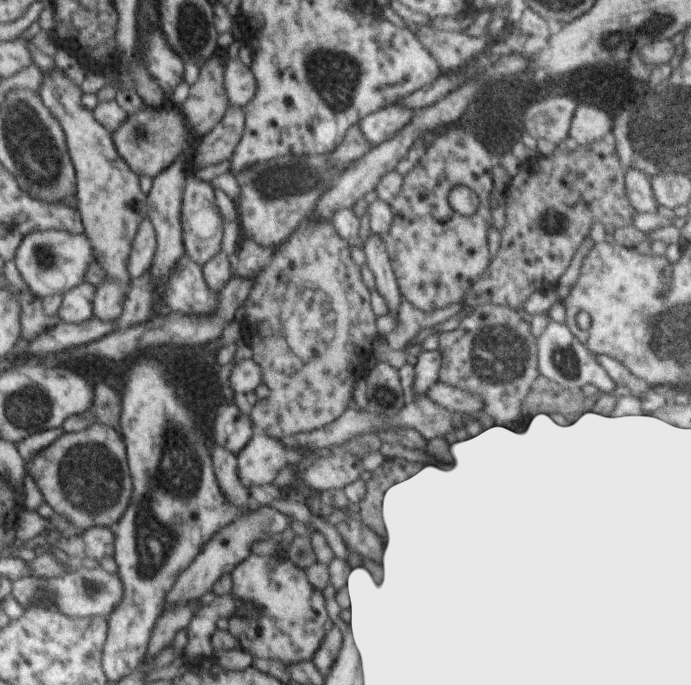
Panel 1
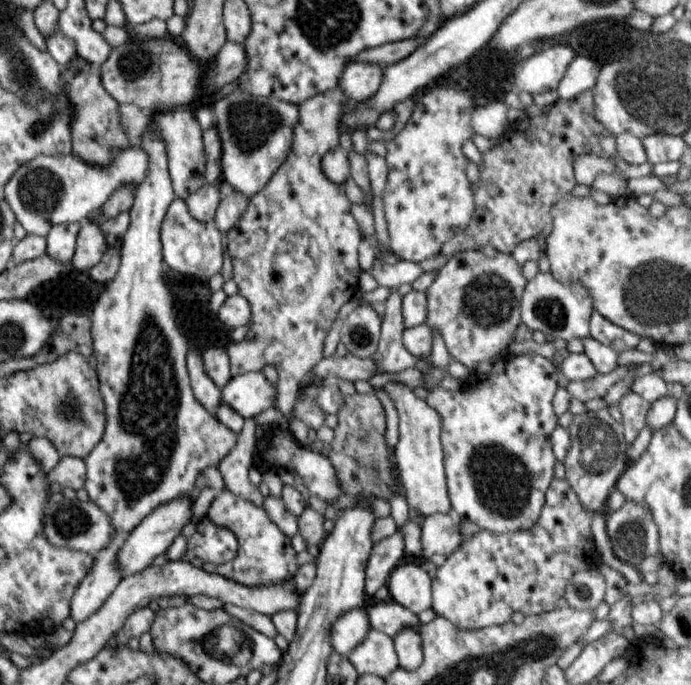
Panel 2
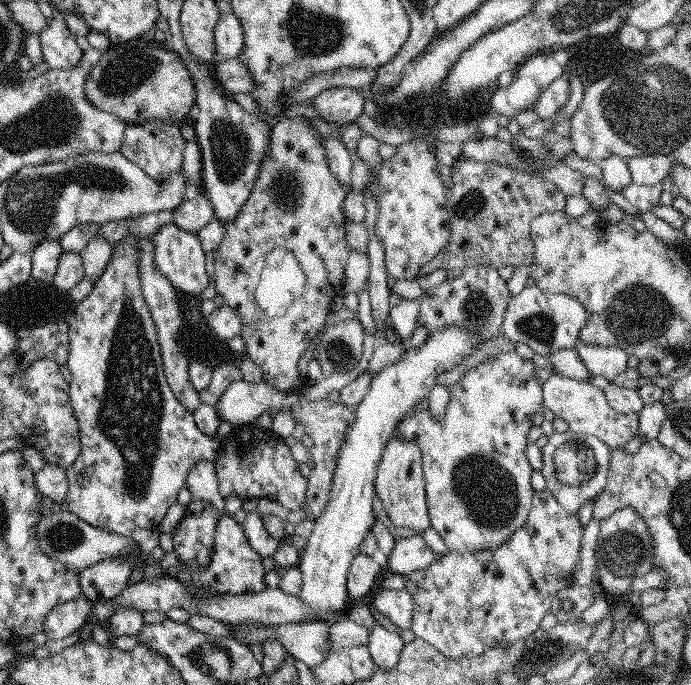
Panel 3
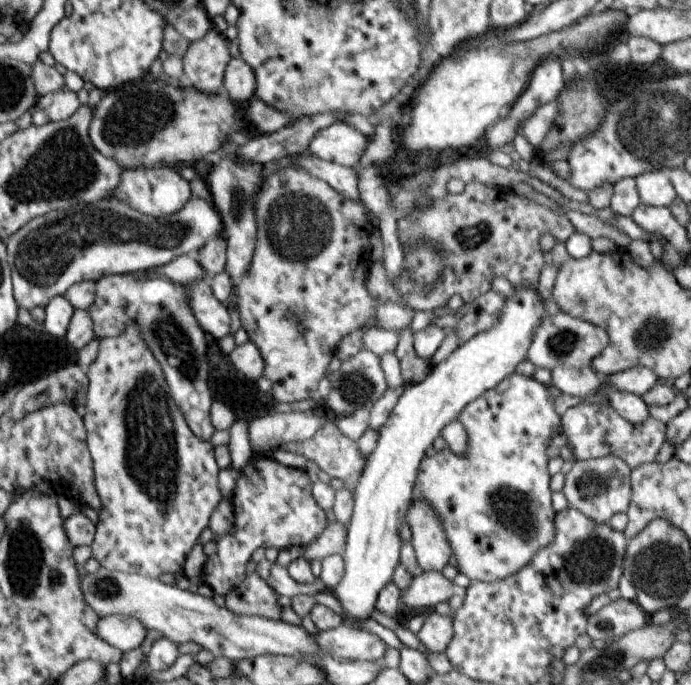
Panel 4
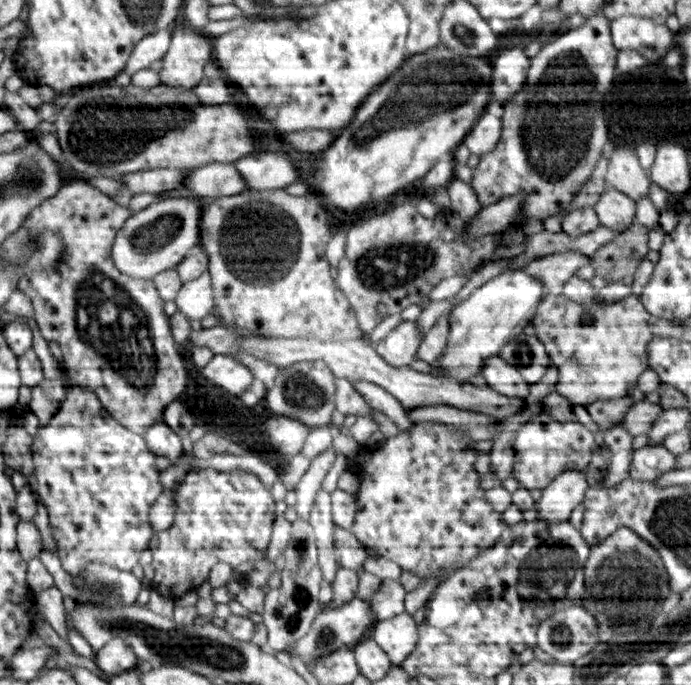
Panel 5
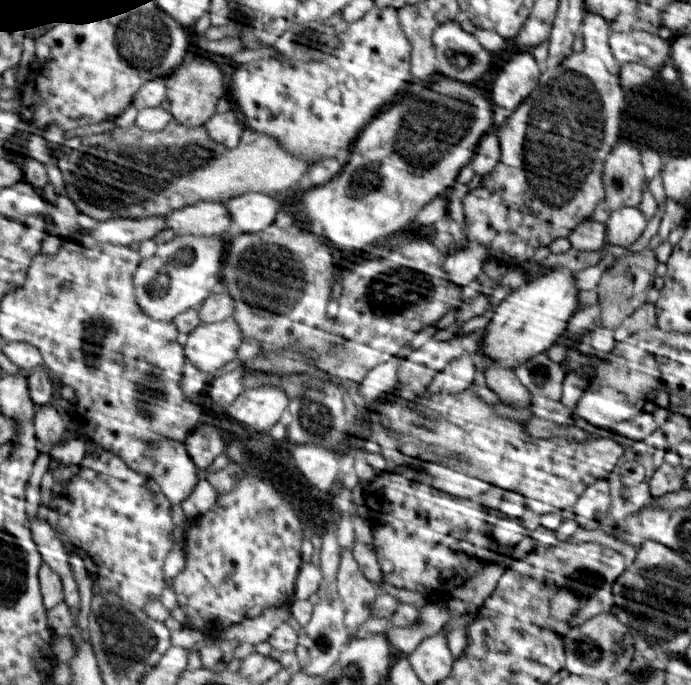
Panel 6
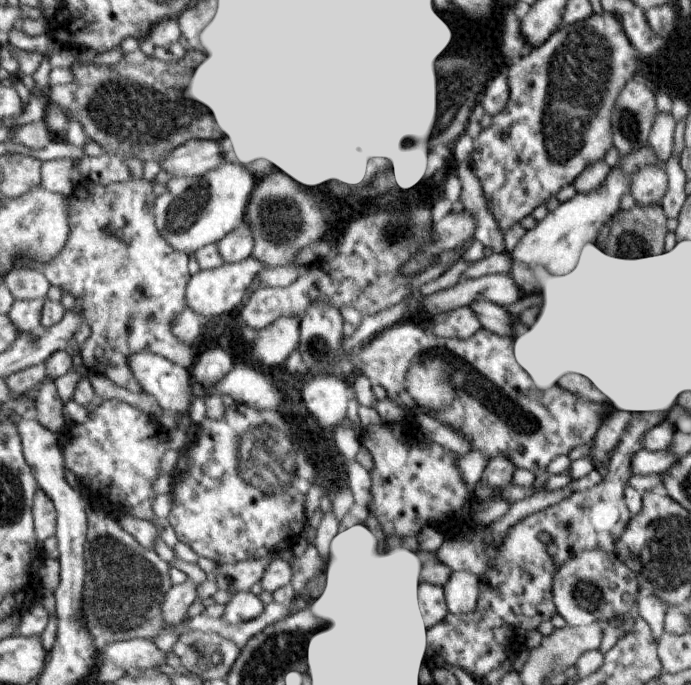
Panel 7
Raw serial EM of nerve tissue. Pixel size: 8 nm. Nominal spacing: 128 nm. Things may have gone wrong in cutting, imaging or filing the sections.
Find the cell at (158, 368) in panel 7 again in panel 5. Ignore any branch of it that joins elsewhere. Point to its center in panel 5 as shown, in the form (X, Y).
(160, 440)

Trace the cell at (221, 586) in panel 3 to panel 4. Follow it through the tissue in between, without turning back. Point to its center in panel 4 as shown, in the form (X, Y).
(254, 597)

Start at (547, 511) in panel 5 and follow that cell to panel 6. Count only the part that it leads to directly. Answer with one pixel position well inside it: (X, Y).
(595, 504)

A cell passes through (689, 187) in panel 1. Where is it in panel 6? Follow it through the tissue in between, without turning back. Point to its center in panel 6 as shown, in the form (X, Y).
(626, 226)

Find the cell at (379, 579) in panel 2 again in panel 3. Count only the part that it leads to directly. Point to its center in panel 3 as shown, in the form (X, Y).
(363, 574)

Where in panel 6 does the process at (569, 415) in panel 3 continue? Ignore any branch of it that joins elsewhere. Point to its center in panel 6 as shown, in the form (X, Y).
(552, 474)

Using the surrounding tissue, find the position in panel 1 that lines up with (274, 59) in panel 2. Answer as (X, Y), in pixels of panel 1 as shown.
(276, 117)

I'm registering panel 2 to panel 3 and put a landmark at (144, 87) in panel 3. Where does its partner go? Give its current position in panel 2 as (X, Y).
(152, 71)

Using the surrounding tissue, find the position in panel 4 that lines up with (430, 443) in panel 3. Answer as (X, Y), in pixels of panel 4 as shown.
(459, 475)

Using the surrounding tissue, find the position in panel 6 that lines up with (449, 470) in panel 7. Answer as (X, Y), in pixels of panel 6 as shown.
(442, 523)

